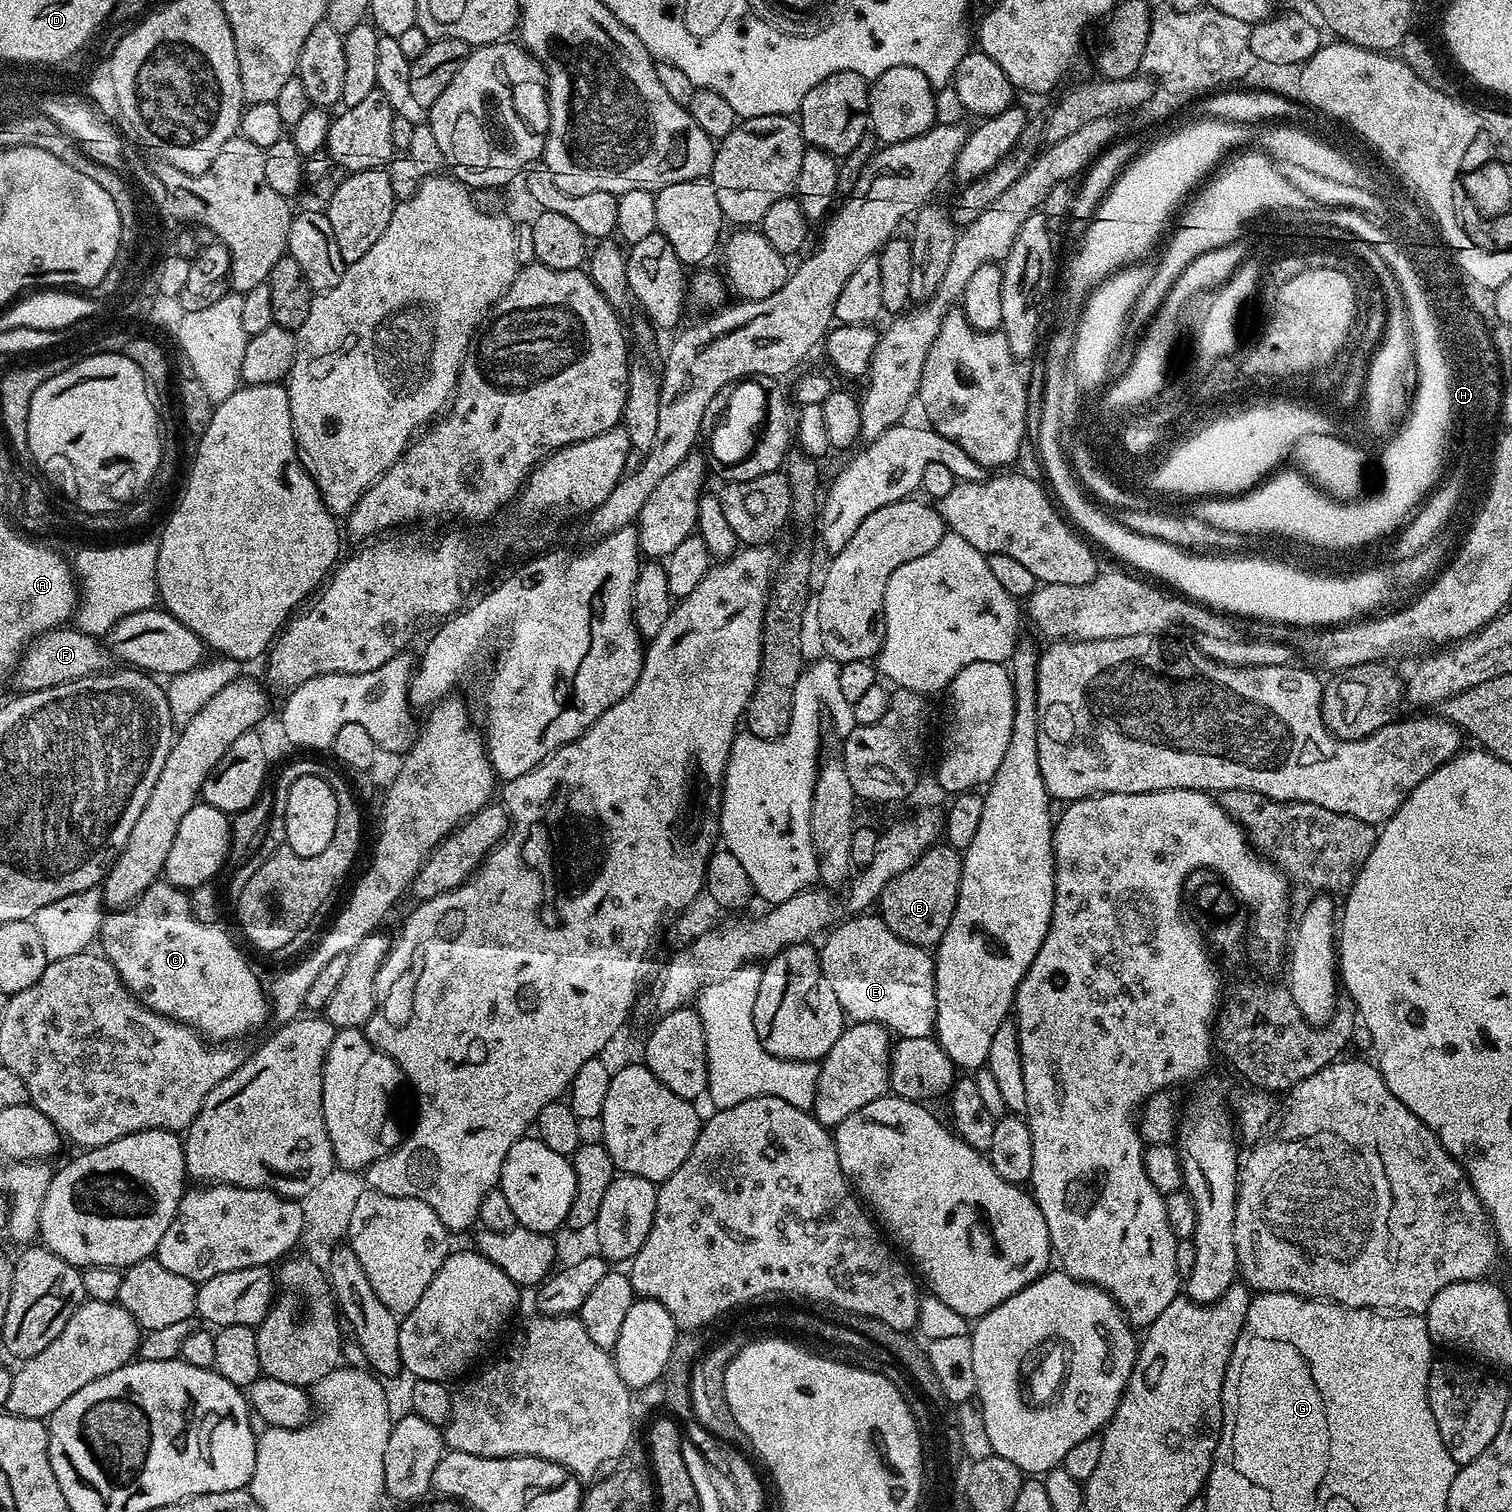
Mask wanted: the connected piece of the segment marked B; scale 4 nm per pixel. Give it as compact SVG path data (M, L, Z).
M947 842L933 844L920 855L914 866L886 882L878 901L878 915L898 938L916 947L935 949L942 934L946 934L946 926L950 926L950 918L954 918L963 865L957 849Z

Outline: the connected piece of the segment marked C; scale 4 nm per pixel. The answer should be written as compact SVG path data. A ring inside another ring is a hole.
M157 882L151 884L141 896L129 904L127 908L112 910L101 919L100 934L98 937L99 947L102 949L103 956L111 962L114 970L118 970L118 974L122 978L122 982L128 991L136 997L140 1003L144 1004L152 1012L157 1012L170 1020L176 1020L179 1024L186 1024L189 1028L193 1028L195 1032L199 1032L205 1040L209 1042L236 1042L247 1032L252 1032L255 1028L260 1028L264 1024L264 1019L269 1019L270 1016L270 1000L266 995L266 988L260 985L260 980L256 977L254 969L248 965L248 960L242 953L236 949L236 944L220 929L219 923L214 924L199 924L194 918L194 914L190 910L190 902L188 901L188 892L182 888L176 888L167 882Z

